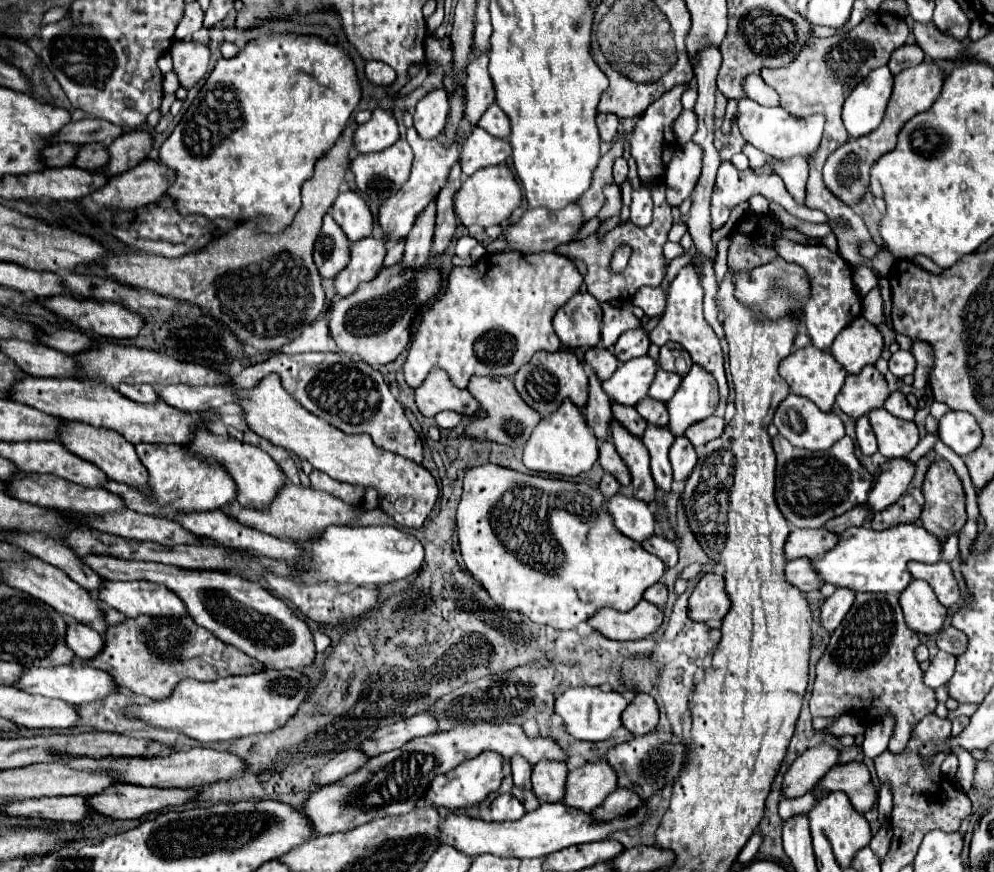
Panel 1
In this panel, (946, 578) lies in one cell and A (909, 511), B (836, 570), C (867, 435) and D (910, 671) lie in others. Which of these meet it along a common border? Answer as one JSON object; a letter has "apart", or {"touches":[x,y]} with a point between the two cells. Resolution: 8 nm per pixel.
{"A":"apart","B":{"touches":[918,561]},"C":"apart","D":"apart"}

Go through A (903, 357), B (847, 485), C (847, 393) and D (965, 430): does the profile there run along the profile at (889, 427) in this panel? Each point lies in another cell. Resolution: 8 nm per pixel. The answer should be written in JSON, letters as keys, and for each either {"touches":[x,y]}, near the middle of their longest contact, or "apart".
{"A":"apart","B":"apart","C":{"touches":[874,409]},"D":"apart"}

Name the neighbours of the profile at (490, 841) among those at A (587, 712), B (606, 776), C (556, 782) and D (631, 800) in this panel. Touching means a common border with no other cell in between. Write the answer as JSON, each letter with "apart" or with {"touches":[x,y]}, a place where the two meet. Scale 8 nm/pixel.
{"A":"apart","B":{"touches":[576,807]},"C":{"touches":[551,802]},"D":{"touches":[616,817]}}

